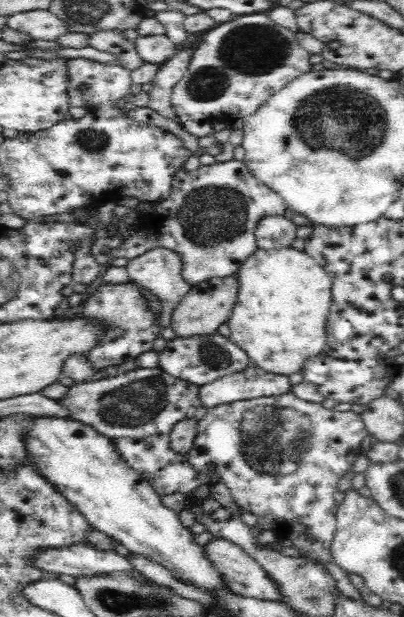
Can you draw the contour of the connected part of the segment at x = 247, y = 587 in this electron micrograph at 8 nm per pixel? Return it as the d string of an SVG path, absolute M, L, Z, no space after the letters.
M212 535L212 538L202 546L204 556L212 562L212 566L220 572L222 582L226 584L226 589L232 593L244 597L253 597L266 601L278 601L280 592L274 581L268 578L266 572L258 565L255 559L252 559L242 547L224 539L220 535Z

